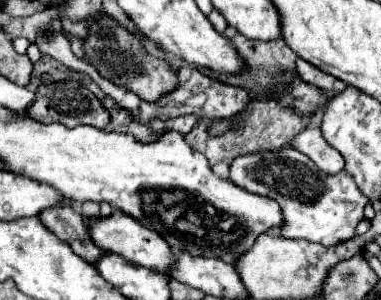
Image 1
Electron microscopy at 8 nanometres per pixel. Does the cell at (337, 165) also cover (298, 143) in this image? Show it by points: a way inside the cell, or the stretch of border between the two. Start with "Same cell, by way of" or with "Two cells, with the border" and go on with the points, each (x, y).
Same cell, by way of (325, 162)

